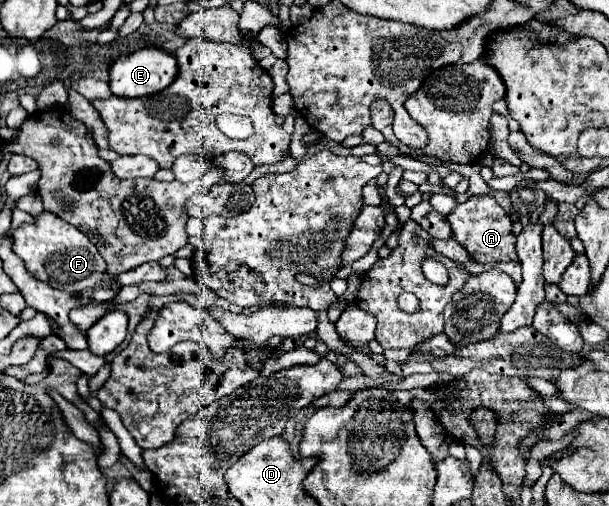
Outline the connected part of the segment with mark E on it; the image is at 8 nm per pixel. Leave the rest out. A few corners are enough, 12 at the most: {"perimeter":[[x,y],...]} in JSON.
{"perimeter":[[144,48],[110,66],[120,98],[152,96],[178,76],[174,56]]}

